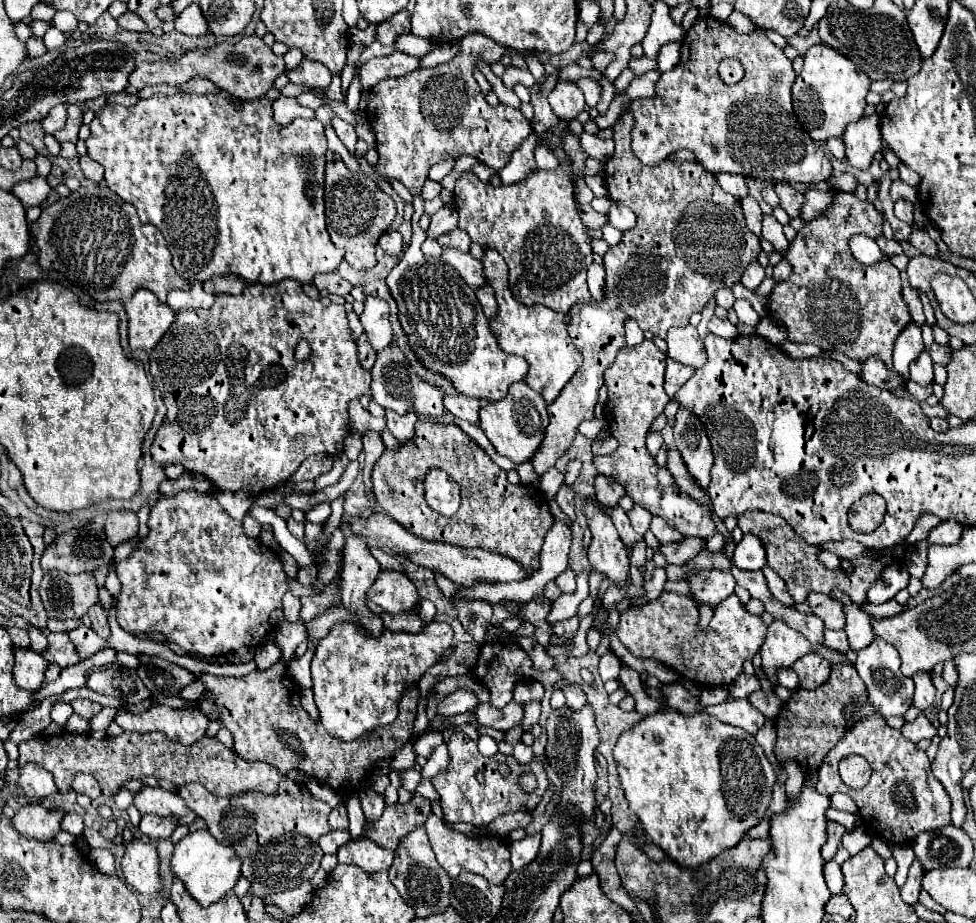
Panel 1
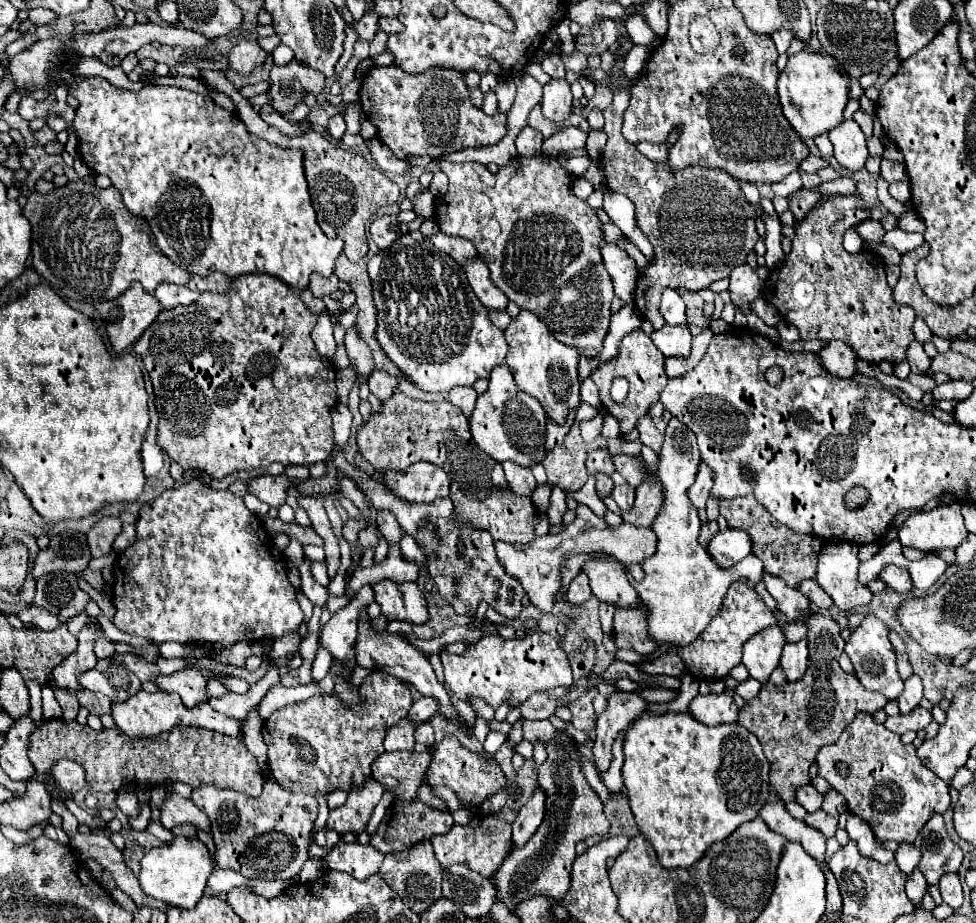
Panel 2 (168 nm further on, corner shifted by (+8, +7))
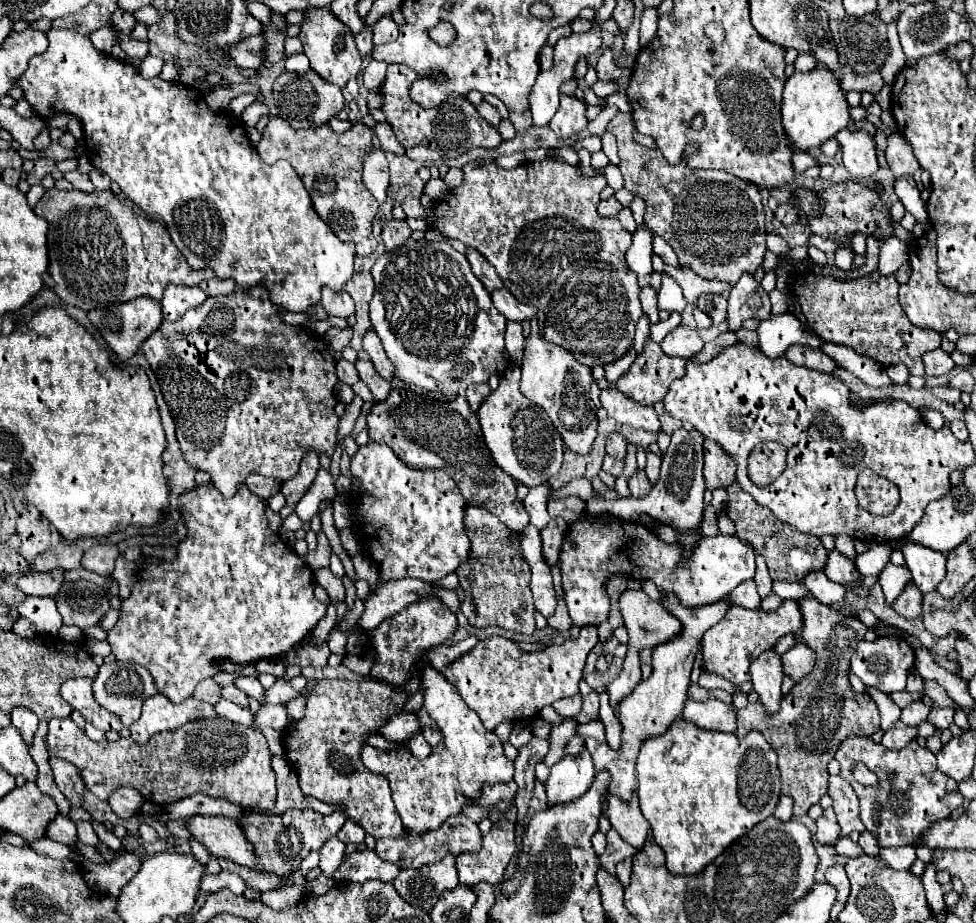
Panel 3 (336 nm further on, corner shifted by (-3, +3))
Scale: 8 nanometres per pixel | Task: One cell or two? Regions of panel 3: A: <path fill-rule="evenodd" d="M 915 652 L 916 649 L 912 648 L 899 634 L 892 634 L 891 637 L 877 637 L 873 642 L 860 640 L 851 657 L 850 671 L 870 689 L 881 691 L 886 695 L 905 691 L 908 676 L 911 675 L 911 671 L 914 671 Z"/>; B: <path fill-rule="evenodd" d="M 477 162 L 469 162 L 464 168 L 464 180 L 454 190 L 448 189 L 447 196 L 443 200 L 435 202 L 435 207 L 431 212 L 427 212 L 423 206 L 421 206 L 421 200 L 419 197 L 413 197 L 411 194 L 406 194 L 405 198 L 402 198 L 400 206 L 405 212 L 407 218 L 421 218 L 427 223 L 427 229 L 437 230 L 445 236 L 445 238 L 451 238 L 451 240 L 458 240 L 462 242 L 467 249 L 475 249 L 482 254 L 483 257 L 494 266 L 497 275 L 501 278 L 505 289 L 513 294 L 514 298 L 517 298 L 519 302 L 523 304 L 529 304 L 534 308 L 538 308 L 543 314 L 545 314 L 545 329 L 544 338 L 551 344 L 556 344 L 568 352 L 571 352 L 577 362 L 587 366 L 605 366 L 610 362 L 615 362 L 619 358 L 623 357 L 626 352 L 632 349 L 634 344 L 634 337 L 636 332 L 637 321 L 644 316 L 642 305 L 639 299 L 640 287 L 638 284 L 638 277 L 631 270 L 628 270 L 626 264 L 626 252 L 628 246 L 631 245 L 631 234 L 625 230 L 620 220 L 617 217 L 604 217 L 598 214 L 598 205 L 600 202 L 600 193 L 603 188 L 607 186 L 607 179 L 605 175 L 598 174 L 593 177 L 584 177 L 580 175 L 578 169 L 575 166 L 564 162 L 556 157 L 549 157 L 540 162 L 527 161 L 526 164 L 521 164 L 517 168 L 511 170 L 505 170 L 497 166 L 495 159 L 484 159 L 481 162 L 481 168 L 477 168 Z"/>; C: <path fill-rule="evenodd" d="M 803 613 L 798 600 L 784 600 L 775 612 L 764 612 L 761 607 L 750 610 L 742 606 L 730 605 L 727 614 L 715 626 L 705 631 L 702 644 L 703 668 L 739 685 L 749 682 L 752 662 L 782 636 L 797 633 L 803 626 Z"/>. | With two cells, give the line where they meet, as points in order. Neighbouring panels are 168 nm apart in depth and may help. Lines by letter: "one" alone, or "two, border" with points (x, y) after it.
A: one
B: one
C: one

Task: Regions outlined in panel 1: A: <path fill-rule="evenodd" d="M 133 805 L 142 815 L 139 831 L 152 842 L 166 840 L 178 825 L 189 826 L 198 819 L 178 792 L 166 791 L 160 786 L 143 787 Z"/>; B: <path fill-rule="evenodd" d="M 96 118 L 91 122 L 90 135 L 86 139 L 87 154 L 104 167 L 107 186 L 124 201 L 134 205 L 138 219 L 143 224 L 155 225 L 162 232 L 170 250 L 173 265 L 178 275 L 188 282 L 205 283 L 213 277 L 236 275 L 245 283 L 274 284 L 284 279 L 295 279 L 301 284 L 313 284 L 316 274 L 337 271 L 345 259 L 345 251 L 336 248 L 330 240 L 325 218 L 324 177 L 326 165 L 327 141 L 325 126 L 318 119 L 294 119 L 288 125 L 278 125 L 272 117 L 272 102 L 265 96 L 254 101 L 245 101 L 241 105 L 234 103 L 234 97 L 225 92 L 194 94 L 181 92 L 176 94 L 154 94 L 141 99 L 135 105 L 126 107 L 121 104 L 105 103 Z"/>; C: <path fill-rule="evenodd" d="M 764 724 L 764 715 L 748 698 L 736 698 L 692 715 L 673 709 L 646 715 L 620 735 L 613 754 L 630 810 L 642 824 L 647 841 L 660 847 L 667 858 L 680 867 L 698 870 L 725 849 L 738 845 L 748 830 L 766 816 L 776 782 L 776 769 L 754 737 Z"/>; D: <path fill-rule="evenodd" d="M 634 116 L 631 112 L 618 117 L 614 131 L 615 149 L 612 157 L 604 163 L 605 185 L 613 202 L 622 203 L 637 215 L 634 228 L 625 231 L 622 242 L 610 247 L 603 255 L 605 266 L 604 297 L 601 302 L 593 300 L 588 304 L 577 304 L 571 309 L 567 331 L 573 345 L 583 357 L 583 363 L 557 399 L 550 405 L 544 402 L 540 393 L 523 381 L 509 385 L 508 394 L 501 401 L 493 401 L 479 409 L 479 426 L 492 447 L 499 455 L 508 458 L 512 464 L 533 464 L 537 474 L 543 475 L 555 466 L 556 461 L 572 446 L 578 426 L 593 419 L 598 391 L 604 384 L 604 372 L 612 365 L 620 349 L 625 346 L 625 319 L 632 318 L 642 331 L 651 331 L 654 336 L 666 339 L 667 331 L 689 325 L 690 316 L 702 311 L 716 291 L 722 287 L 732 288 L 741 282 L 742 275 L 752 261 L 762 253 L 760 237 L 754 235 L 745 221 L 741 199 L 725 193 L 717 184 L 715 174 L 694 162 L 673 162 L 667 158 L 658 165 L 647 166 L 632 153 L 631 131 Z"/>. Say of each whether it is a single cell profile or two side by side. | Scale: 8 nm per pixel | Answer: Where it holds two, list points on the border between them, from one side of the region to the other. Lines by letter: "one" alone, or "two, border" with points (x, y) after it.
A: two, border (142, 816), (145, 813), (172, 816), (175, 819), (176, 826)
B: one
C: two, border (703, 711), (723, 722), (739, 726), (753, 735)
D: two, border (547, 405), (547, 427), (531, 461)

